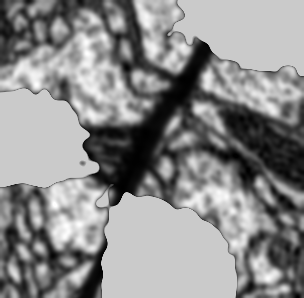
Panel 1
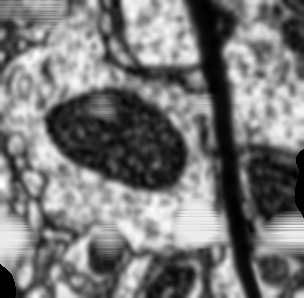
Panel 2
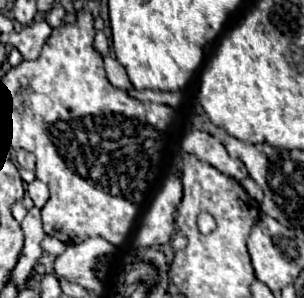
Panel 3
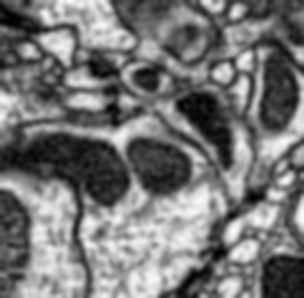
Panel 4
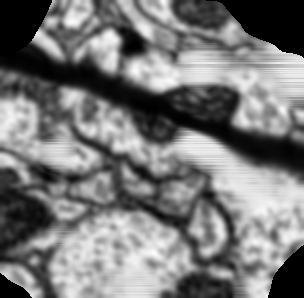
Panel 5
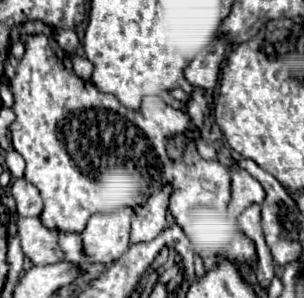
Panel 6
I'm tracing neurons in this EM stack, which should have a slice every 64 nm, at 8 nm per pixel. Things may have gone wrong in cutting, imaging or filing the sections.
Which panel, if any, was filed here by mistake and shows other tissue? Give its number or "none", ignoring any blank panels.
4

